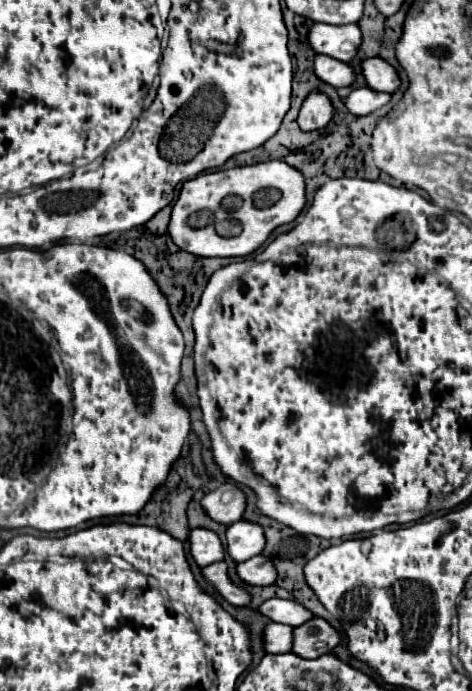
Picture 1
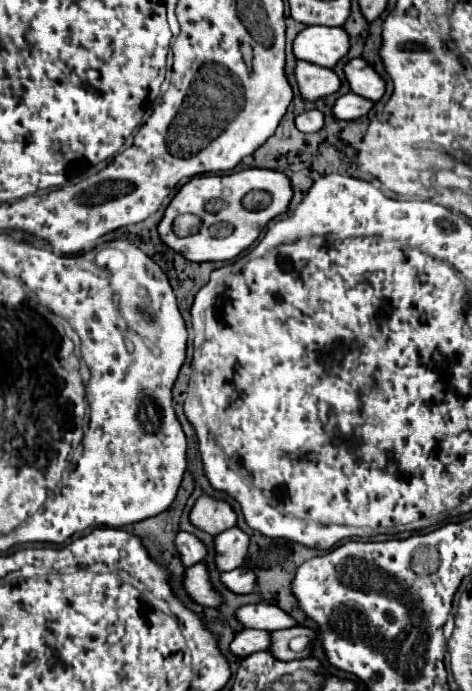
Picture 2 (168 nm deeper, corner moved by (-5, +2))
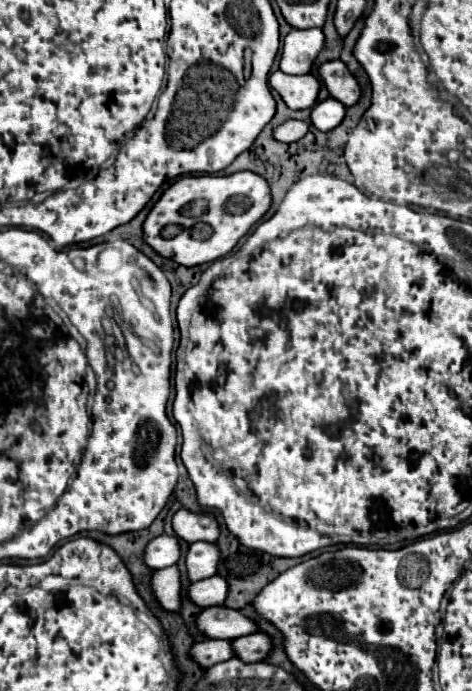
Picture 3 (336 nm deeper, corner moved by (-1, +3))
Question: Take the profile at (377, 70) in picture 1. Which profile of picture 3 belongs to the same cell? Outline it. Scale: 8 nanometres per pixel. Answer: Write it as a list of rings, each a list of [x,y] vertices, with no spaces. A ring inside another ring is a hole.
[[[341,60],[323,62],[323,64],[319,64],[317,72],[319,72],[321,84],[327,88],[331,98],[339,100],[347,108],[353,106],[359,100],[361,88],[359,88],[357,80],[351,76],[351,72],[347,70],[347,66]]]

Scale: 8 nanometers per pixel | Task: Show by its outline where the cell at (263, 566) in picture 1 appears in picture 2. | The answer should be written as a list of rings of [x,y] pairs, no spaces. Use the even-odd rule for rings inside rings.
[[[243,567],[223,573],[221,581],[233,593],[253,593],[255,591],[255,573],[251,573],[249,569],[243,569]]]

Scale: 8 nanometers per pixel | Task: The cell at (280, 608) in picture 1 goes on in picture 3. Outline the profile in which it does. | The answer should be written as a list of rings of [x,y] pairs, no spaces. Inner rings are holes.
[[[211,606],[201,610],[195,618],[195,626],[205,638],[215,640],[235,640],[257,630],[251,618],[225,606]]]

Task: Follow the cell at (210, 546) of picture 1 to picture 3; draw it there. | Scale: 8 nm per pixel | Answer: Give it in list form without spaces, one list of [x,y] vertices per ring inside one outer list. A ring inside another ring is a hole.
[[[157,536],[147,544],[143,552],[143,562],[149,568],[157,570],[157,568],[167,568],[177,564],[179,556],[181,556],[181,550],[175,536]]]

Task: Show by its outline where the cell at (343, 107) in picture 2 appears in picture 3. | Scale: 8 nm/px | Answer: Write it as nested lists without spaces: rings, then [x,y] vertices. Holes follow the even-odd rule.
[[[327,98],[327,100],[313,106],[309,122],[319,132],[329,132],[341,124],[343,116],[345,116],[345,106],[333,98]]]

